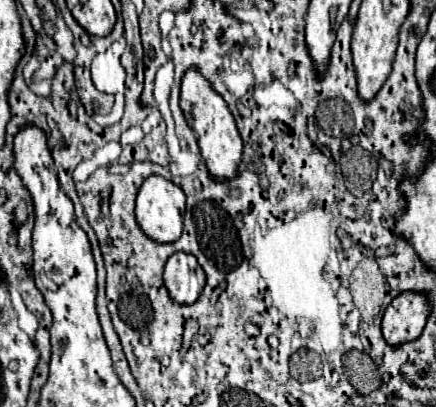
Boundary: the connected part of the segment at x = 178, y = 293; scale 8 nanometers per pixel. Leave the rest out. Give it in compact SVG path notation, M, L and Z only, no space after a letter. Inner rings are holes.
M174 253L164 267L164 285L176 303L194 303L206 285L204 269L190 253Z

